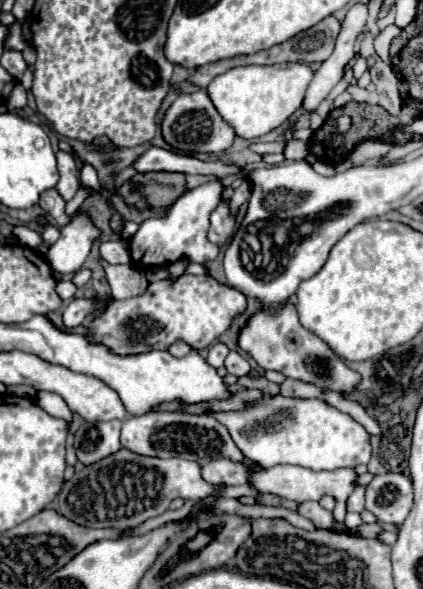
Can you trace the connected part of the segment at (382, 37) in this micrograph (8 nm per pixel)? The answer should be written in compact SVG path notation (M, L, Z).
M389 24L385 30L381 30L381 34L375 38L375 52L389 64L389 44L395 36L401 34L401 28L395 26L395 24Z

